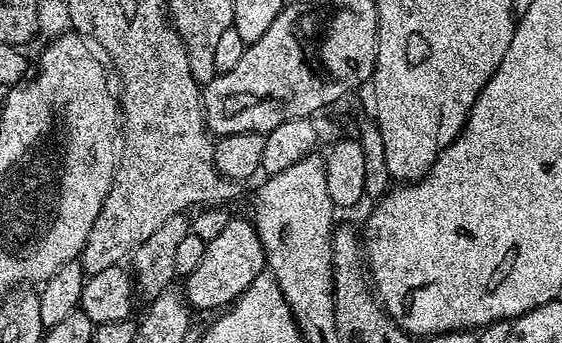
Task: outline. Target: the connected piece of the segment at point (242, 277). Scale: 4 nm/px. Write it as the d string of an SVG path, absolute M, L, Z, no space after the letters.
M232 216L225 223L217 239L207 242L201 263L185 278L185 300L192 310L219 311L230 306L249 286L254 285L254 279L265 268L267 256L261 247L261 239L254 224L246 216L243 217Z

